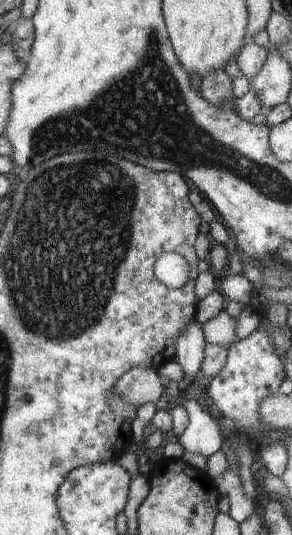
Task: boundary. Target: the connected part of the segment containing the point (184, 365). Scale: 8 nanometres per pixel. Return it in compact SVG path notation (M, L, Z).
M193 321L177 340L175 358L183 370L184 384L196 381L196 375L201 371L206 344L203 332L202 325Z

